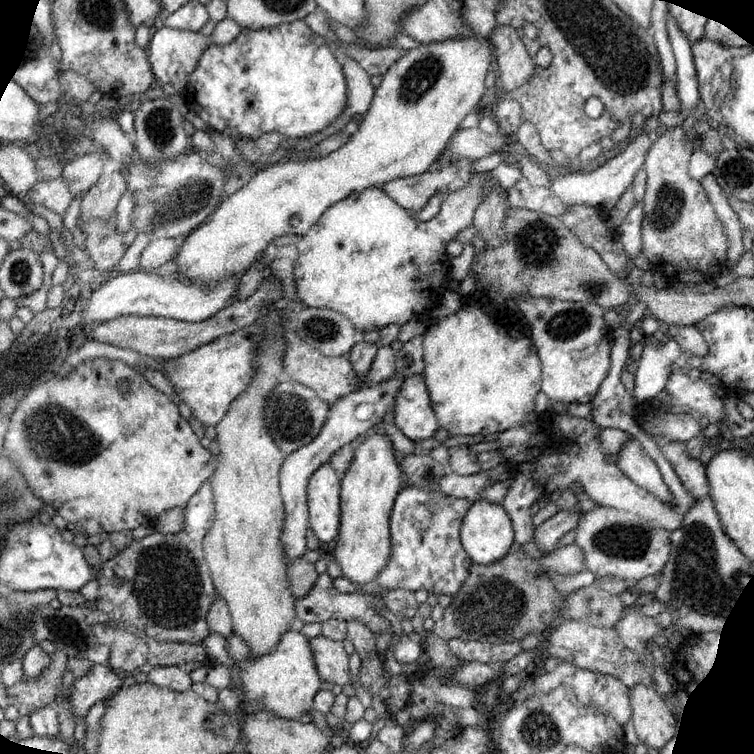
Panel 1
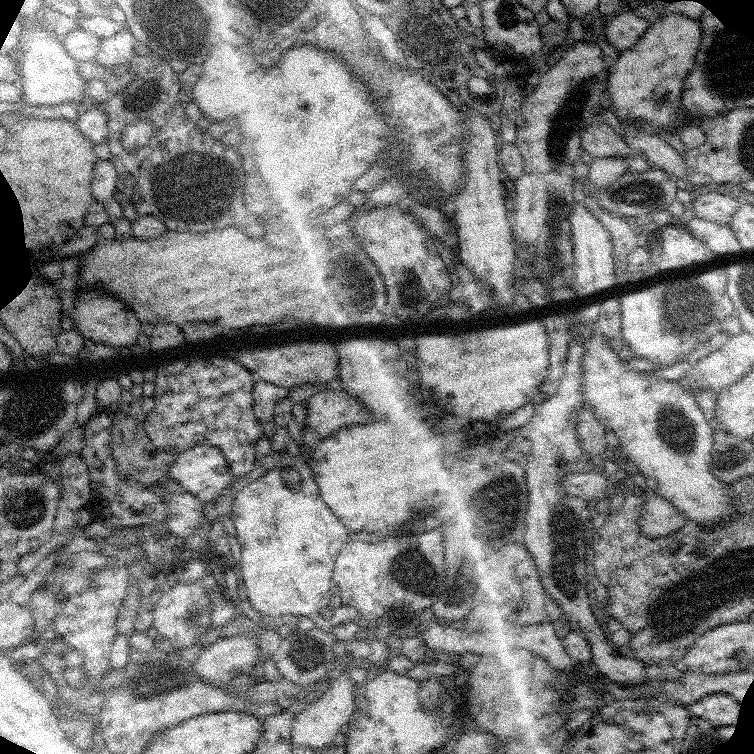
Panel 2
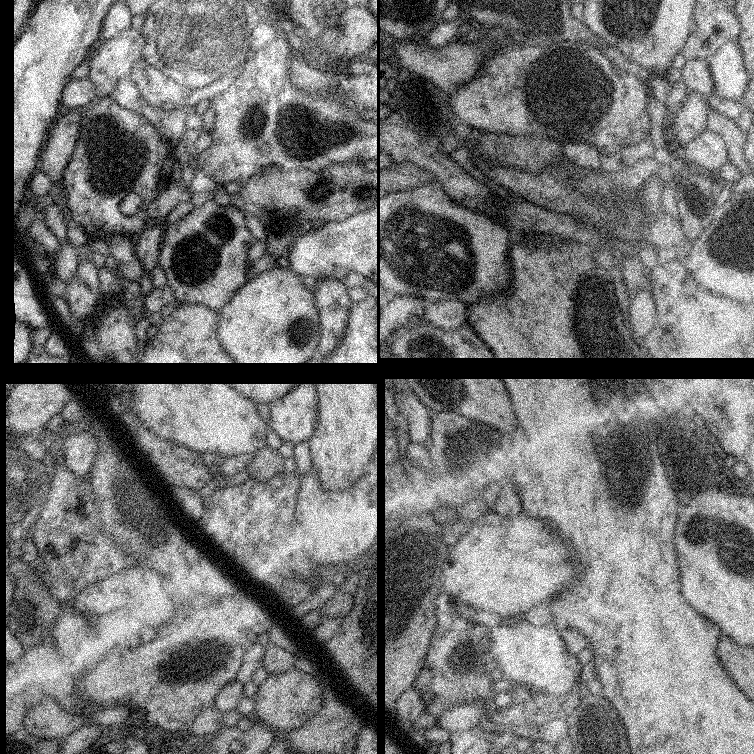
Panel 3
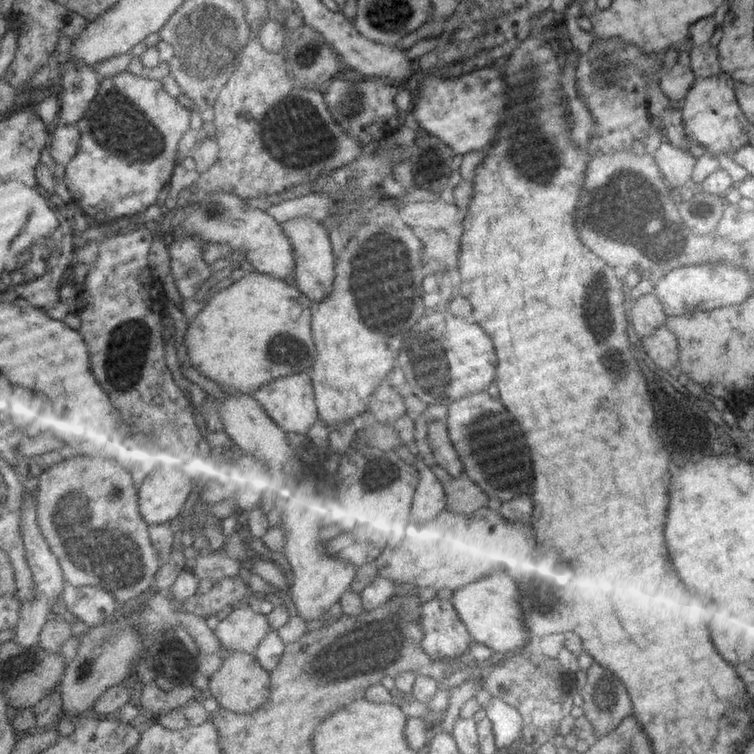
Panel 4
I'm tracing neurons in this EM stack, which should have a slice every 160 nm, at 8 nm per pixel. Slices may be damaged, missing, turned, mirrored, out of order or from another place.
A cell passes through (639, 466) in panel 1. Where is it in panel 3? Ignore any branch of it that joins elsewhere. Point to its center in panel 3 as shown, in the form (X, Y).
(36, 398)

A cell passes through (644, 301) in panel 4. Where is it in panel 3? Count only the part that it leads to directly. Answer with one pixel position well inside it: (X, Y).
(641, 318)

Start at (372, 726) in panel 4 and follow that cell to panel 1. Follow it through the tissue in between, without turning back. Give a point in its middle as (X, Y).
(153, 742)

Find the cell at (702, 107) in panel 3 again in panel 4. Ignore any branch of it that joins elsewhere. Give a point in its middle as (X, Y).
(675, 164)

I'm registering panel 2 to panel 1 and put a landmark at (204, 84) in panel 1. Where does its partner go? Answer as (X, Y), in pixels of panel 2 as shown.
(682, 238)

